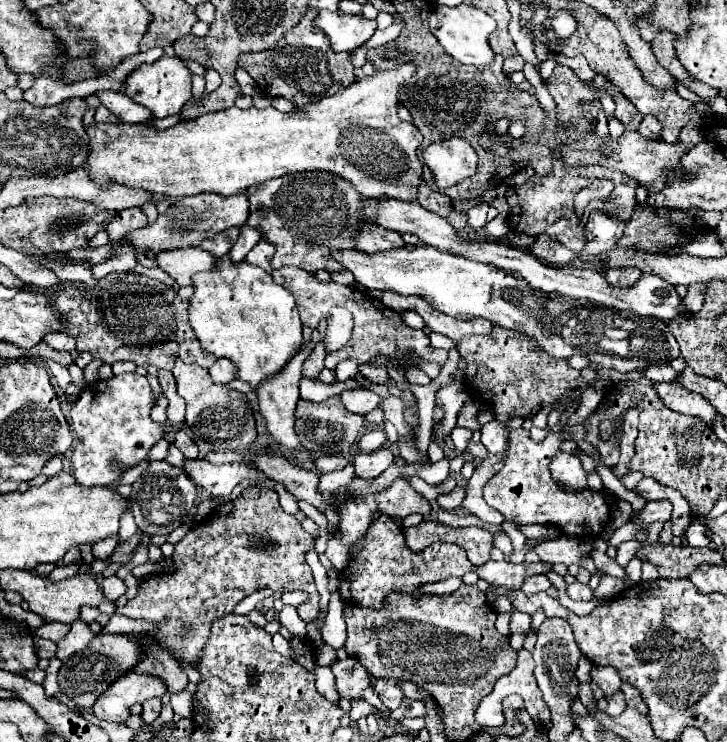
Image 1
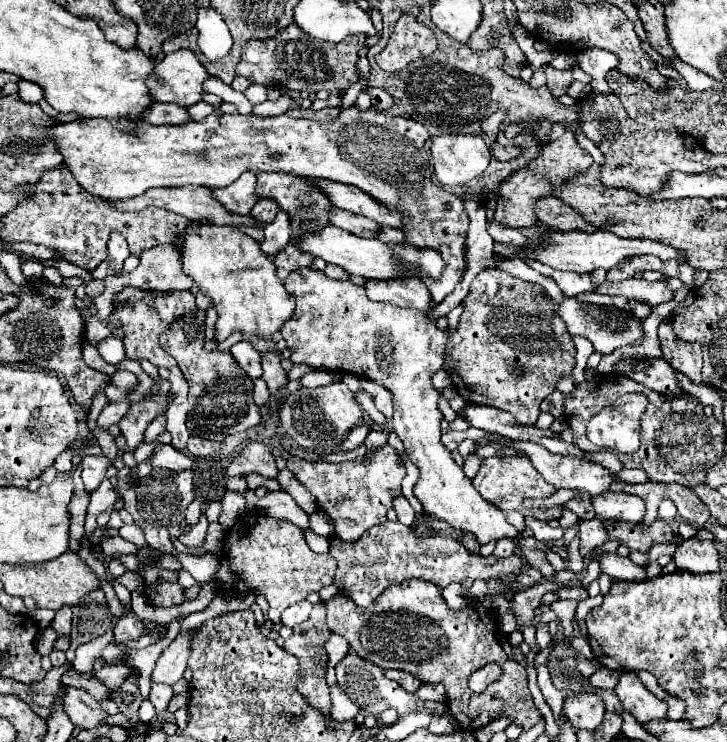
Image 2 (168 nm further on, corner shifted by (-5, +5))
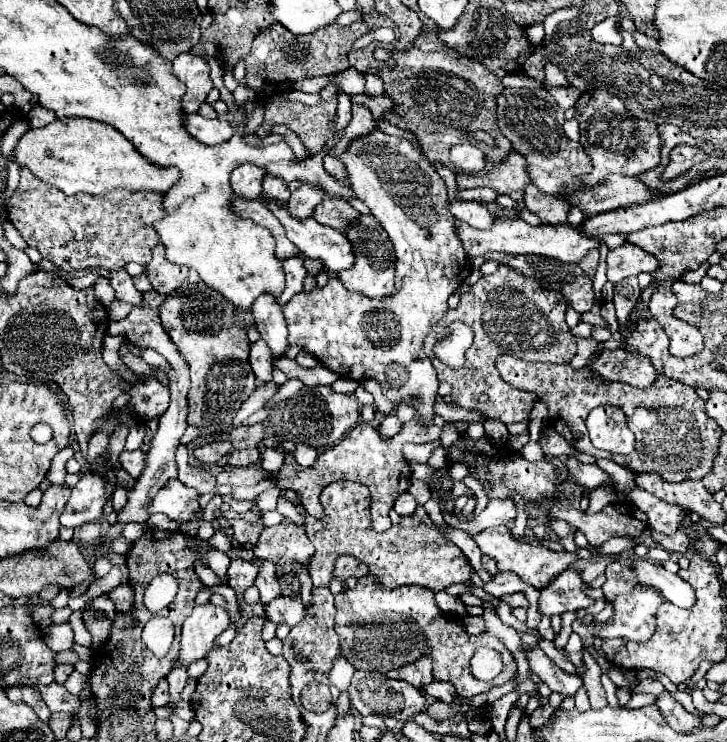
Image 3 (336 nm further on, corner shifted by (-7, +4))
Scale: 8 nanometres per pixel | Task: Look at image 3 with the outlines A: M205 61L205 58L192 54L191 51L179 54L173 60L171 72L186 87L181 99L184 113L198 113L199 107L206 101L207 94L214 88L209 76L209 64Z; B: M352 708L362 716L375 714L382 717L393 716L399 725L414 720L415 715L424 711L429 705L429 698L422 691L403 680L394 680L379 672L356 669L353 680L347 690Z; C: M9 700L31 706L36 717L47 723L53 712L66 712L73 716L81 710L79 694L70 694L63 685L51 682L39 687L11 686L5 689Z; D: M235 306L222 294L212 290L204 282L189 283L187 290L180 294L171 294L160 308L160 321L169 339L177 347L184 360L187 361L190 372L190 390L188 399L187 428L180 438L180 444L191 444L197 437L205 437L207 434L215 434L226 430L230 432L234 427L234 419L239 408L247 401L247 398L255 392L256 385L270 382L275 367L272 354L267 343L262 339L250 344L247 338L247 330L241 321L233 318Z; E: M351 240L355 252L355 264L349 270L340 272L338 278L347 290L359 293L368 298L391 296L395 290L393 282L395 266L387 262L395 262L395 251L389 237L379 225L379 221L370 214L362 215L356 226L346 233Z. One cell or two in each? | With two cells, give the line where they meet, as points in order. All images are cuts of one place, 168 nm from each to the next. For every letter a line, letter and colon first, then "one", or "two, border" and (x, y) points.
A: one
B: one
C: two, border (37, 688), (39, 696), (51, 713)
D: two, border (250, 344), (247, 356), (248, 364), (257, 383)
E: one

